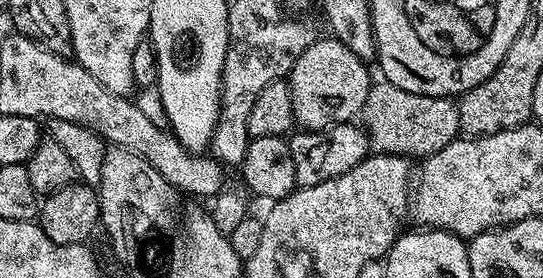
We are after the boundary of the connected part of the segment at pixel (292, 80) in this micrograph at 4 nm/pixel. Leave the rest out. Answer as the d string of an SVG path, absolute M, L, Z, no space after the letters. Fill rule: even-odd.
M318 37L298 57L286 82L292 94L292 117L297 128L325 131L336 123L351 123L363 112L374 82L368 76L369 64L358 58L335 37Z

